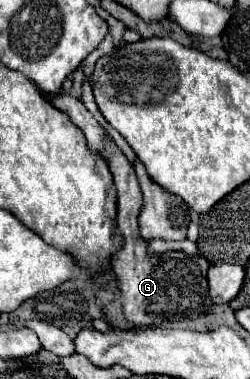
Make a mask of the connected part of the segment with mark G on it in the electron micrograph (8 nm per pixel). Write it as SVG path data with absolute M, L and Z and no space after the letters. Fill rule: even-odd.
M108 139L106 141L106 157L110 165L110 173L118 191L118 215L116 223L122 233L122 245L112 257L112 275L118 281L122 311L128 323L134 329L142 325L154 327L172 327L184 321L194 321L200 315L212 313L212 299L208 295L208 267L210 263L202 257L190 257L182 251L166 251L162 255L148 257L148 245L138 235L138 213L142 205L142 193L136 181L134 167L128 163L124 153Z

